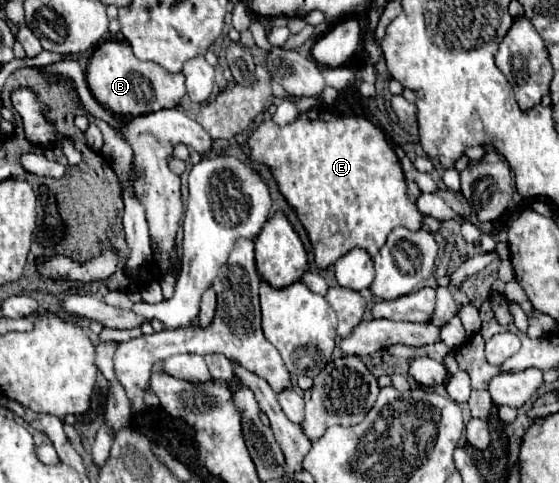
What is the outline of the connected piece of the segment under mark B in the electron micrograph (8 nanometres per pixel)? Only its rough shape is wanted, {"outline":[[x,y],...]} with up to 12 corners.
{"outline":[[121,41],[89,59],[93,97],[117,115],[177,107],[185,77]]}

